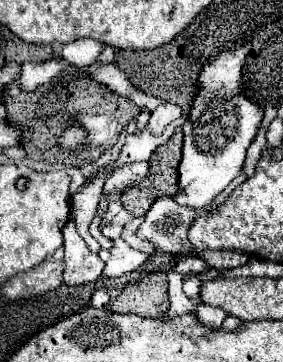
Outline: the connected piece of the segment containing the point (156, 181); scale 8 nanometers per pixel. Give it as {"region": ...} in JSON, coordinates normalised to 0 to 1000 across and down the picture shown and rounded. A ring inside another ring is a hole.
{"region":[[[622,354],[608,381],[544,414],[523,486],[438,525],[431,569],[466,597],[509,597],[558,541],[615,541],[629,525],[629,453],[643,436],[643,354]]]}

